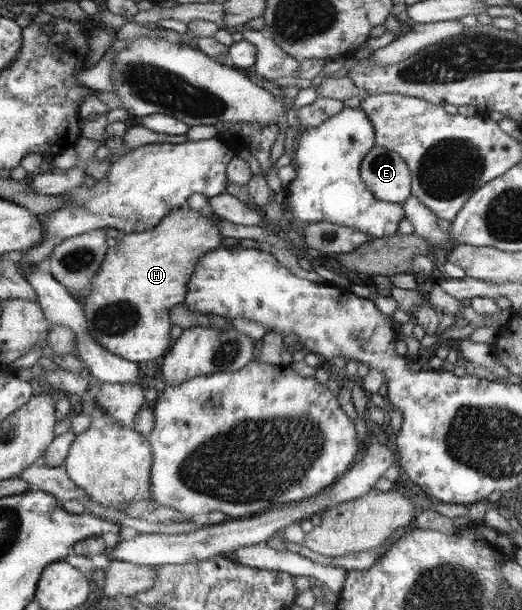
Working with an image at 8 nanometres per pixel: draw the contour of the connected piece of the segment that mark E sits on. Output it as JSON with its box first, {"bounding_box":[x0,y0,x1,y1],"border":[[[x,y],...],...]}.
{"bounding_box":[360,145,412,204],"border":[[[376,145],[360,167],[365,185],[378,199],[401,204],[412,195],[412,170],[401,154]]]}

